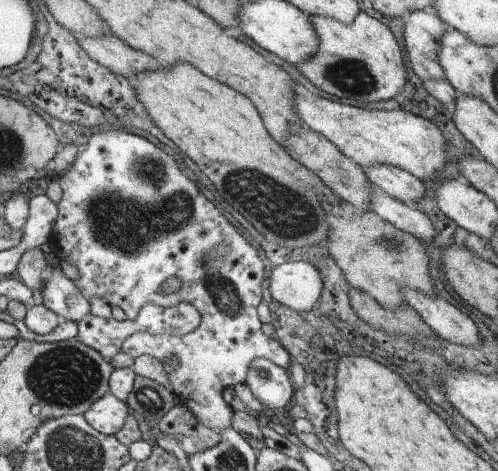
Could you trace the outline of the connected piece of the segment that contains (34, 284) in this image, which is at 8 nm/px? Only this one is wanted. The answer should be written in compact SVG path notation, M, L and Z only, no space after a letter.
M39 247L30 248L22 254L17 266L16 276L30 287L36 305L43 304L44 270L49 266L50 258Z

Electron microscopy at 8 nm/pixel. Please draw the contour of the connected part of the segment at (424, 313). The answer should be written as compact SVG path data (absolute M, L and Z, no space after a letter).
M402 288L402 294L420 318L444 340L475 349L476 343L482 339L474 322L446 299L426 296L410 288Z

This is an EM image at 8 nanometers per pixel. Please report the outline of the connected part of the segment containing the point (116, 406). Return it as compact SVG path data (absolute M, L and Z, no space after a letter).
M111 392L96 401L83 415L92 428L105 435L115 435L123 428L130 408Z

